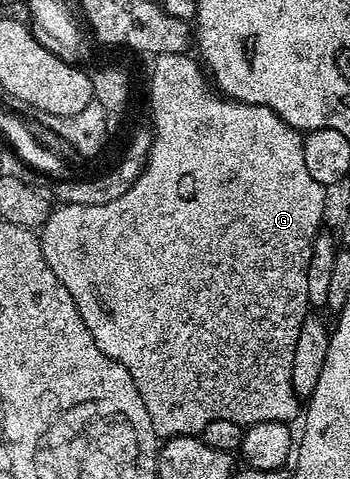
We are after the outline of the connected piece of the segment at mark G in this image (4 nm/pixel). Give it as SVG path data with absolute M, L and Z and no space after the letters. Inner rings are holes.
M168 61L160 75L152 79L156 90L156 104L152 107L154 140L144 171L116 201L104 205L63 204L49 215L39 228L38 238L46 265L54 269L54 277L70 289L90 337L94 337L98 349L106 357L114 357L118 365L126 365L126 373L134 377L138 393L146 404L146 413L154 425L157 436L173 439L179 435L199 436L210 421L234 421L242 428L253 427L262 421L282 421L291 424L292 418L302 411L301 396L292 393L292 370L294 369L294 345L298 345L298 329L310 313L306 293L306 269L310 265L312 246L322 230L324 219L324 195L326 189L306 170L302 158L304 141L301 132L295 131L276 111L268 107L229 101L219 94L204 92L204 79L200 75L183 75L179 62Z

